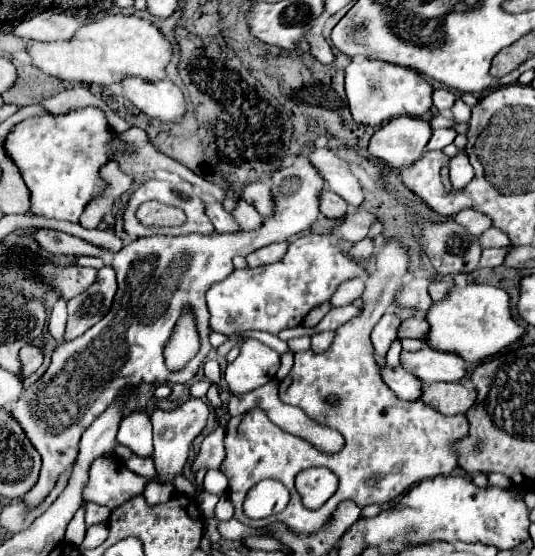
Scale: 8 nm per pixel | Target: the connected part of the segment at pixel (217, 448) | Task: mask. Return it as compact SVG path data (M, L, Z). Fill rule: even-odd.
M217 428L209 436L205 436L205 440L201 444L201 452L198 453L197 460L194 461L192 466L194 474L202 467L215 470L221 468L223 456L225 456L223 436L225 436L225 430L223 428Z

